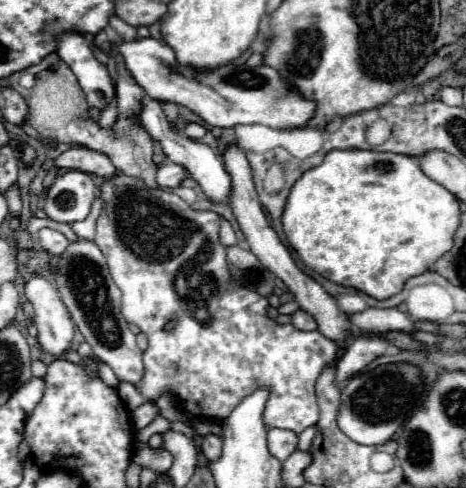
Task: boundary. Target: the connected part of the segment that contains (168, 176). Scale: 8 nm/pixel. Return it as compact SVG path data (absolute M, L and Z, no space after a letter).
M162 164L158 166L156 182L162 188L176 188L186 178L186 170L180 164Z

